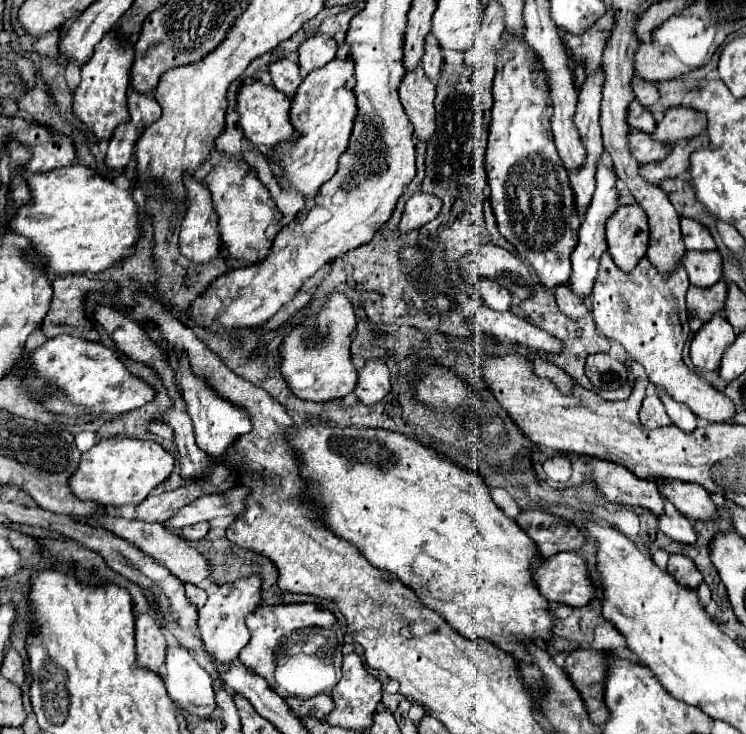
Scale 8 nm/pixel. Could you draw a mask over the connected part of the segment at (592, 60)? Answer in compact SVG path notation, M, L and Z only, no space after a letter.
M604 14L598 22L594 22L584 34L574 36L570 32L564 32L564 42L568 46L568 50L572 52L574 58L574 66L582 66L584 72L596 72L602 64L602 50L606 46L610 28L614 24L612 14Z

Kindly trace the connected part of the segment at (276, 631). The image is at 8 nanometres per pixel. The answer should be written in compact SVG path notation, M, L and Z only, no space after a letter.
M274 604L260 606L254 614L248 614L246 626L250 630L250 642L242 648L240 662L266 678L270 688L286 698L286 704L298 718L324 718L334 708L328 694L342 676L344 634L336 616L316 604Z

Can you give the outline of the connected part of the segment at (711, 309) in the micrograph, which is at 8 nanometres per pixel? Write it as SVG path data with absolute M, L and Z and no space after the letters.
M724 280L716 282L710 288L698 288L698 286L688 288L686 304L688 304L688 320L692 332L698 332L714 314L724 310L726 294L728 286Z

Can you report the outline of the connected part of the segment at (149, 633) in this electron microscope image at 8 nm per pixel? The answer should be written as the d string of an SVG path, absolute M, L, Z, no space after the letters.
M140 614L136 618L136 664L158 672L166 662L166 638L156 618L150 614Z

